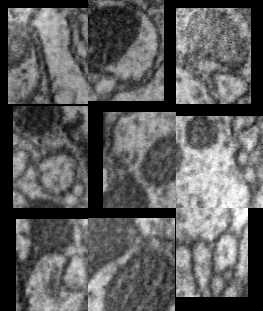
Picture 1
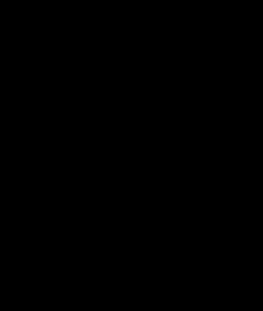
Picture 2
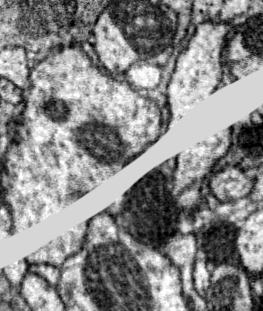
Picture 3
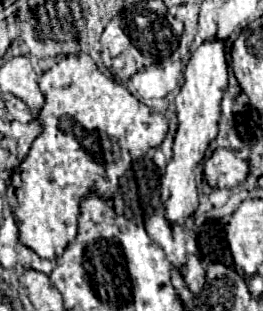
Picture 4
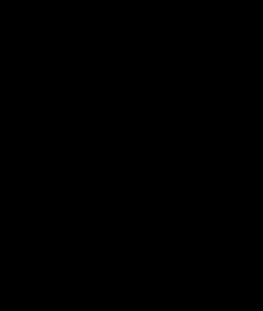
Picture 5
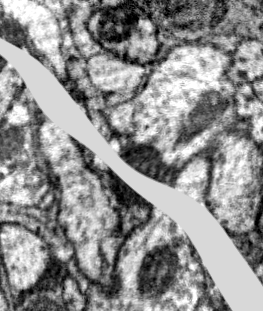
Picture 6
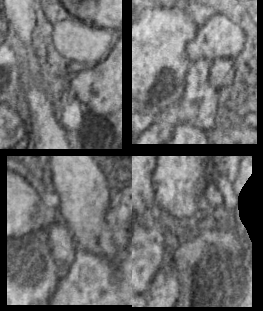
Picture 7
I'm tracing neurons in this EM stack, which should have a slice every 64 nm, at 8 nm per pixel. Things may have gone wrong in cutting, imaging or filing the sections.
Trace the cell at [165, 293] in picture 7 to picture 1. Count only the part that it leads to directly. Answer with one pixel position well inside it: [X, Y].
[225, 251]

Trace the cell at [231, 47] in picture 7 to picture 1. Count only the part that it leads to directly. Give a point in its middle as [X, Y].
[228, 88]

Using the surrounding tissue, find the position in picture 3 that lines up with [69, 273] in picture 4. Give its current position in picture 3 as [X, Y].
[73, 280]

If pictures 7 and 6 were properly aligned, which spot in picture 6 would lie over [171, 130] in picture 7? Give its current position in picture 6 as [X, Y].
[221, 151]

